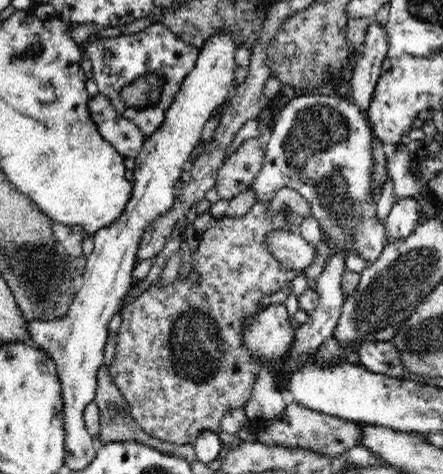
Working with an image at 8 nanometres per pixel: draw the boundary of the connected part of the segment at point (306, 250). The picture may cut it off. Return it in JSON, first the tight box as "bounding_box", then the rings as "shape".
{"bounding_box":[264,230,316,272],"shape":[[[274,230],[265,239],[264,247],[269,250],[287,270],[302,272],[316,257],[315,242],[306,242],[300,233]]]}

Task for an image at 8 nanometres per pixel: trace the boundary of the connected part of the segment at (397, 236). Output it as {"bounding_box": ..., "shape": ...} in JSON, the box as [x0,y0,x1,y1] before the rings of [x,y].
{"bounding_box":[383,197,422,243],"shape":[[[416,197],[399,198],[383,221],[386,236],[390,243],[406,238],[414,232],[420,220],[422,204]]]}

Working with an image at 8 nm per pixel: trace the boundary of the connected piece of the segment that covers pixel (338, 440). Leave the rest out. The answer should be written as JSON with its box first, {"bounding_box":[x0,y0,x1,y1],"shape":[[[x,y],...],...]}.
{"bounding_box":[252,402,363,457],"shape":[[[296,402],[286,405],[280,414],[271,419],[254,419],[252,424],[257,428],[255,440],[264,445],[278,445],[304,451],[314,450],[318,454],[338,457],[348,452],[350,448],[358,446],[363,433],[361,424],[307,409]]]}

